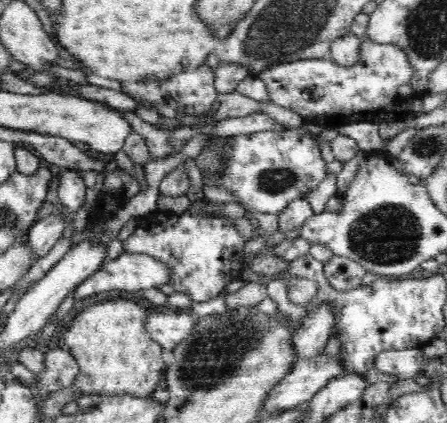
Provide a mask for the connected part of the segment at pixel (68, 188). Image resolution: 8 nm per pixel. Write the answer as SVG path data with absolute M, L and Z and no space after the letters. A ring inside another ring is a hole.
M62 169L58 175L59 187L57 198L61 201L63 213L73 220L77 210L84 204L87 186L79 170Z

